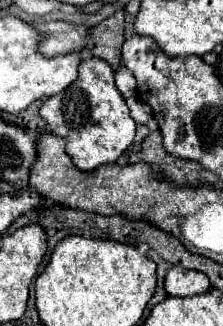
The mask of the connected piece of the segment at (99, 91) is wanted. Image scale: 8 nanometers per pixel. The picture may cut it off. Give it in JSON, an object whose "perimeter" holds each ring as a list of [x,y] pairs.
{"perimeter":[[[100,57],[84,59],[78,69],[78,79],[68,85],[64,93],[44,99],[40,115],[46,119],[48,131],[66,141],[66,153],[80,171],[114,163],[134,141],[136,133],[136,123],[130,117],[126,99],[116,89],[114,69]]]}

